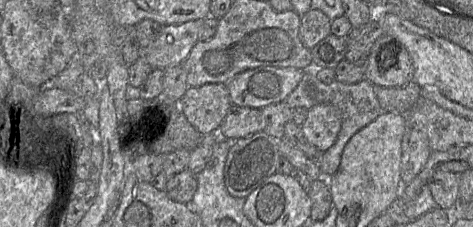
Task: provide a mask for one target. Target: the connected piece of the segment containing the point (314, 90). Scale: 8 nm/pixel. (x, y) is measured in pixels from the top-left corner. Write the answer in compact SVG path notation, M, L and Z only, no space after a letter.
M314 69L305 70L303 77L297 87L284 100L290 108L303 107L310 109L317 104L331 104L337 107L342 113L341 129L334 144L324 152L320 164L323 178L330 178L339 168L342 152L350 138L360 129L371 123L383 113L374 92L374 85L367 80L354 84L346 84L334 80L325 84L317 79Z

